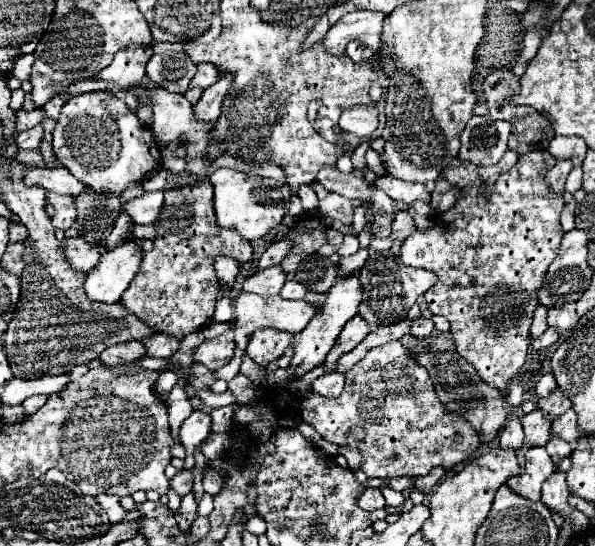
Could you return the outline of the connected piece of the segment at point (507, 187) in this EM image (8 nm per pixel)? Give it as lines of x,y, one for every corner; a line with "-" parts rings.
534,150
514,164
514,168
498,178
494,186
490,186
492,196
484,198
482,182
478,180
478,170
474,164
462,162
454,158
454,162
444,168
442,176
452,184
462,186
462,196
456,206
444,214
438,214
434,226
430,230
416,230
400,248
400,258
408,266
426,268
438,276
438,282
430,292
424,294
430,304
432,314
444,316
450,322
450,332
456,344
458,354
462,354
470,364
474,364
486,384
498,388
500,392
508,390
510,380
524,366
528,346
530,346
530,324
532,314
538,306
538,288
542,286
544,274
548,266
558,256
560,240
564,236
560,228
560,212
564,206
562,194
550,192
544,176
556,164
554,156
546,150

